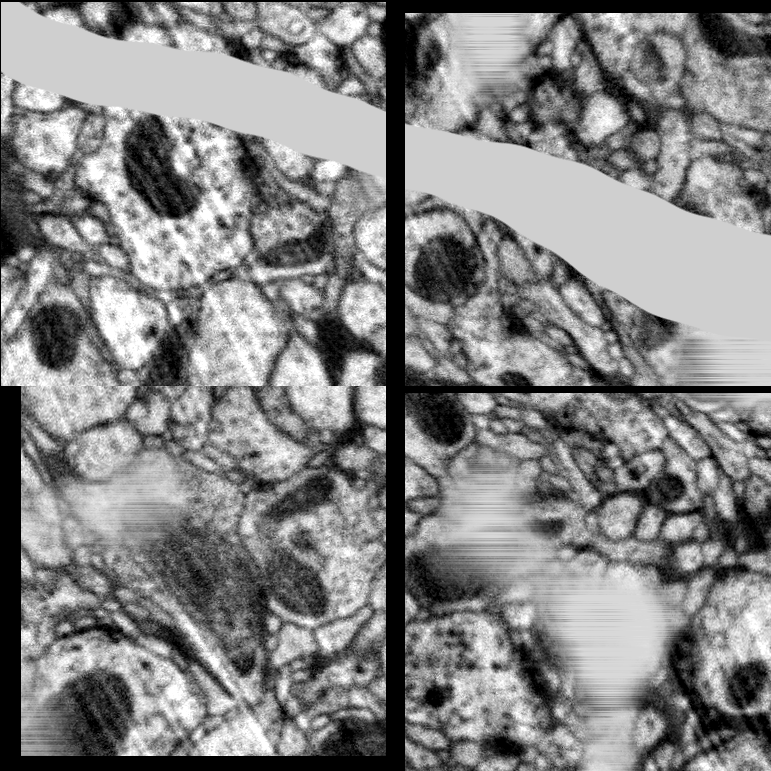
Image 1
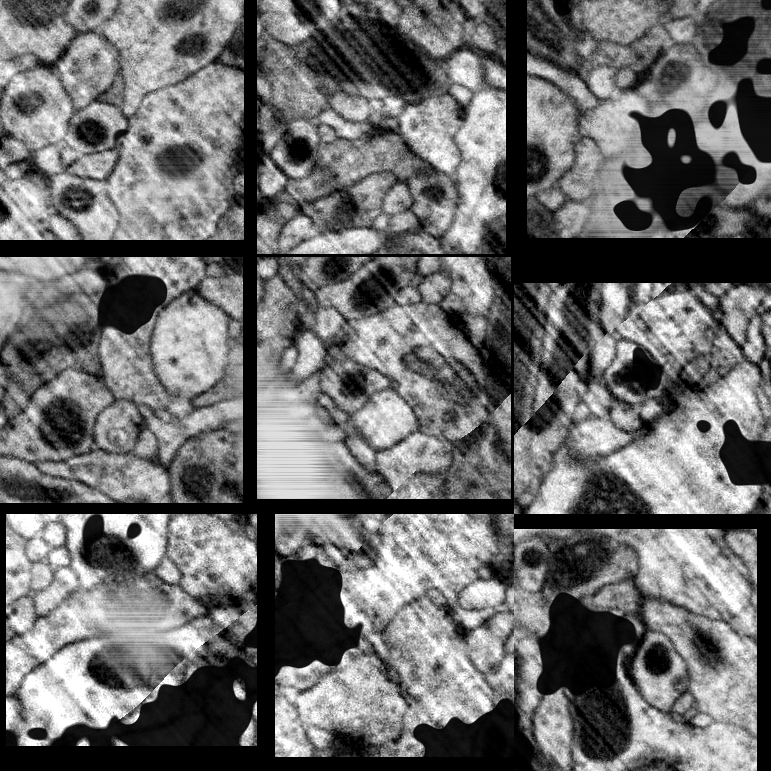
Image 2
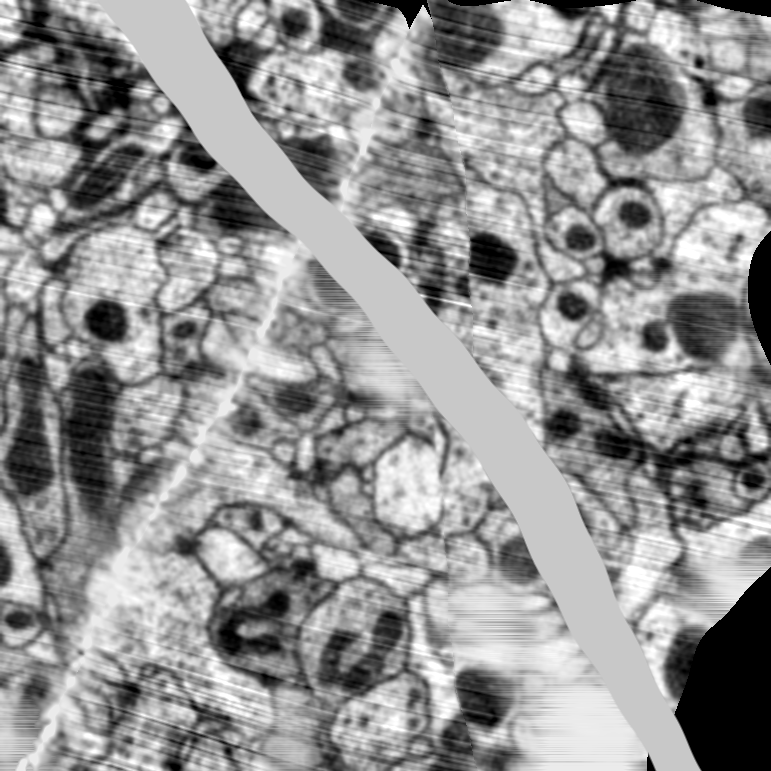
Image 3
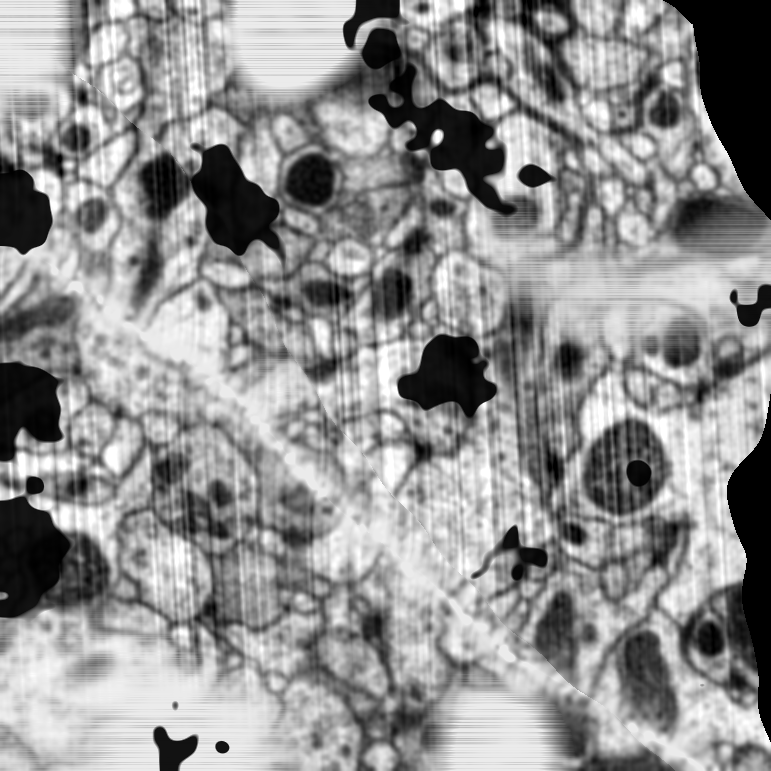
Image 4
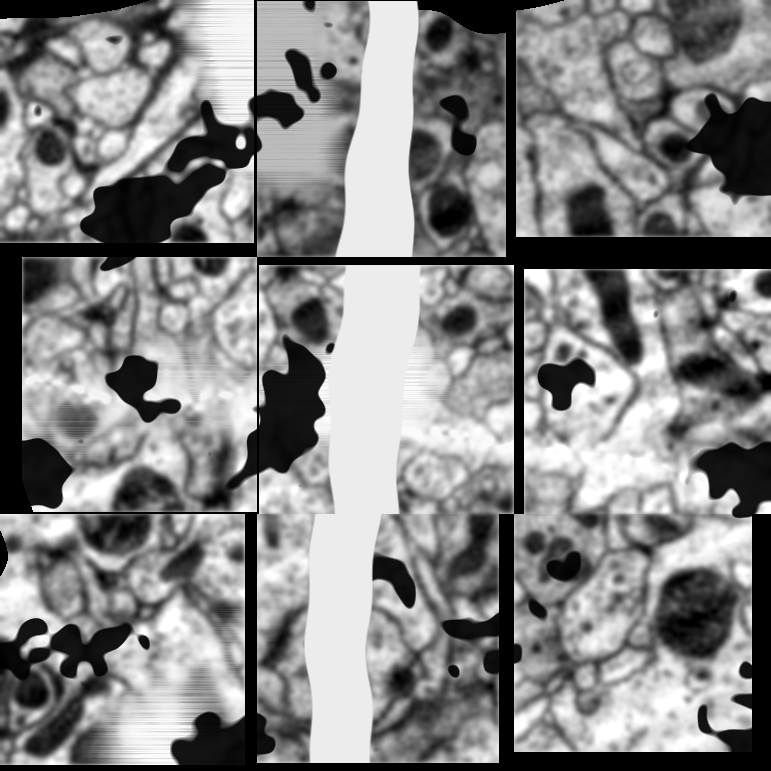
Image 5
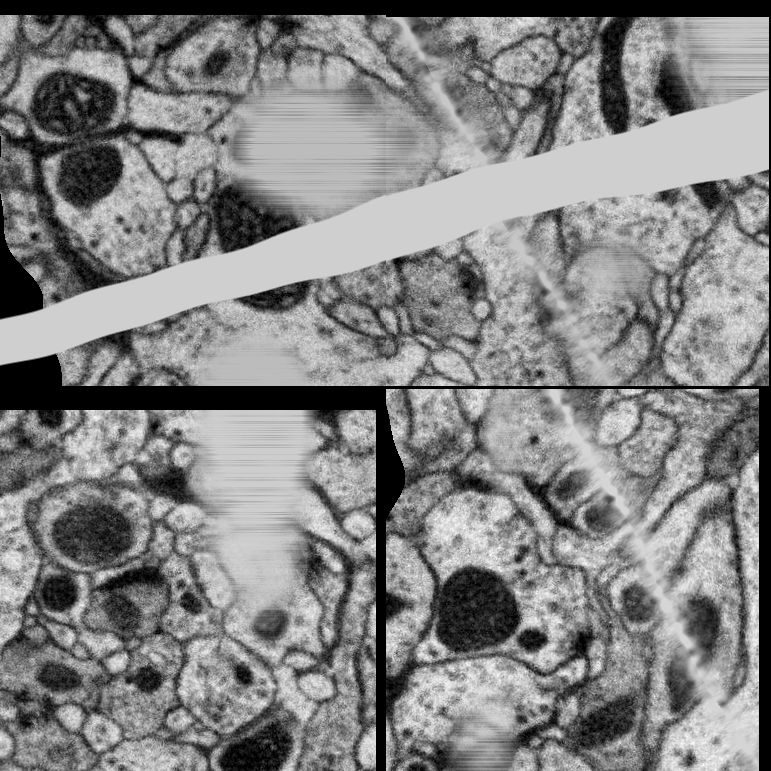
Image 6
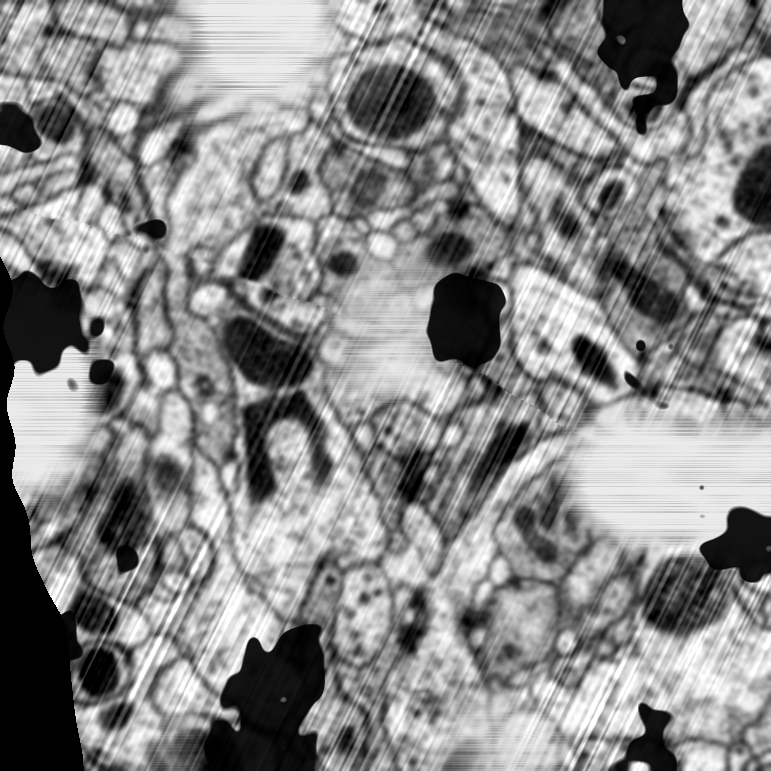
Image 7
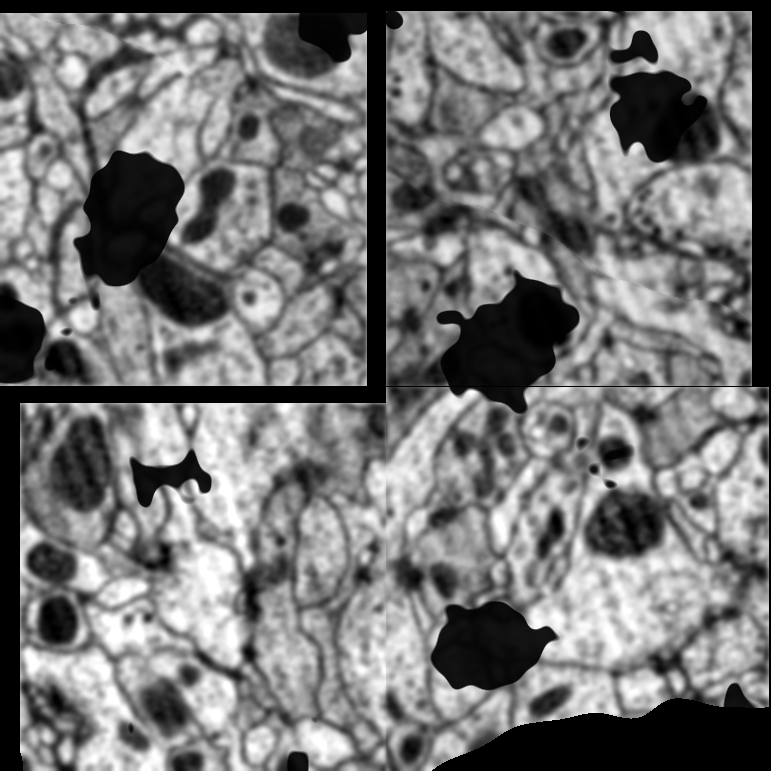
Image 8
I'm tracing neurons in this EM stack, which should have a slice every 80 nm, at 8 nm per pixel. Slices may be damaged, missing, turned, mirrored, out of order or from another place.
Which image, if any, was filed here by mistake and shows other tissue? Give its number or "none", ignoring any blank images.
1

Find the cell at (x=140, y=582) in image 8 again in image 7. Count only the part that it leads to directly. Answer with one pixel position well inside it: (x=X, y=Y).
(x=127, y=733)

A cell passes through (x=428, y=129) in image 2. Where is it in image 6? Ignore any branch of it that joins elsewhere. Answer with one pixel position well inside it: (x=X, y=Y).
(x=212, y=581)

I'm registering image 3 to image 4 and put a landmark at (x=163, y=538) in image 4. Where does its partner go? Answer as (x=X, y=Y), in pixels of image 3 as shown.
(x=382, y=698)

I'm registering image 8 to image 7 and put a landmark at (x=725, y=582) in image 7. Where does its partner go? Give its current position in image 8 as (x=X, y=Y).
(x=664, y=511)

